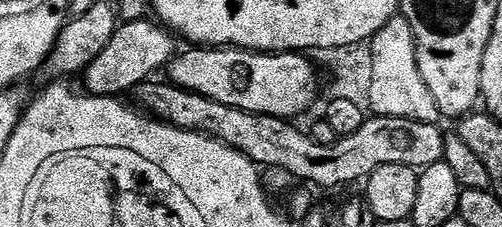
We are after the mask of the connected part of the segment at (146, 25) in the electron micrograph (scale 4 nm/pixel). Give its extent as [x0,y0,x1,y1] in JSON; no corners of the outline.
[81,19,177,98]

